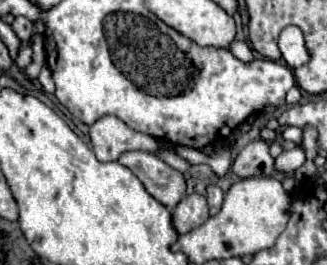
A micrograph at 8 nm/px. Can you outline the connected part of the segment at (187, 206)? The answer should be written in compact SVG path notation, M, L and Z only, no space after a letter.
M200 194L184 196L172 212L172 224L178 234L186 234L208 220L208 204Z

